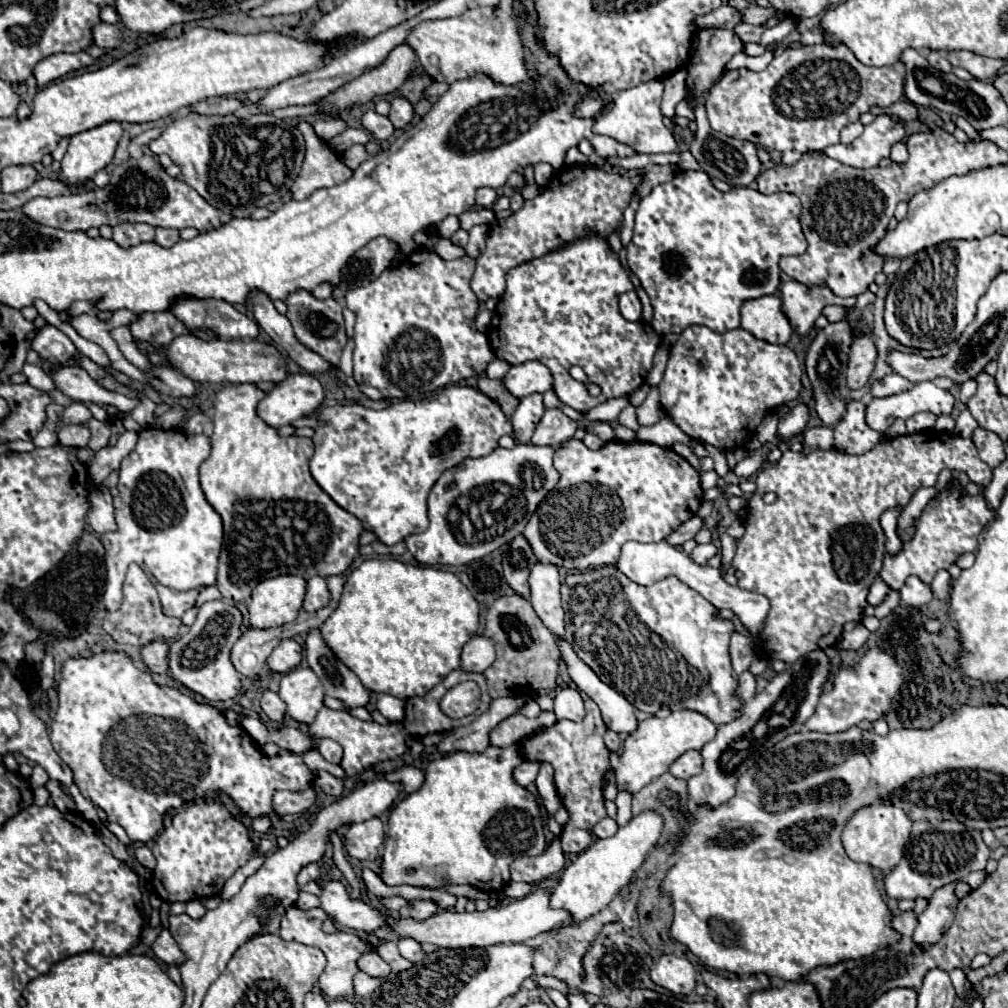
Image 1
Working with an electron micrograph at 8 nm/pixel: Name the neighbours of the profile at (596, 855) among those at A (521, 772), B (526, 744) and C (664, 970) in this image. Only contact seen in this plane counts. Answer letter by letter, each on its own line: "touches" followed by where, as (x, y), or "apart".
A: apart
B: touches (588, 847)
C: apart

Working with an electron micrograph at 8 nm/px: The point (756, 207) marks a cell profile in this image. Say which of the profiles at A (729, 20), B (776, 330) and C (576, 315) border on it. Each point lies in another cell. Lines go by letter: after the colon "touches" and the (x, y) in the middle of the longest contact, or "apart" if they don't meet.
A: apart
B: touches (749, 300)
C: touches (655, 330)

